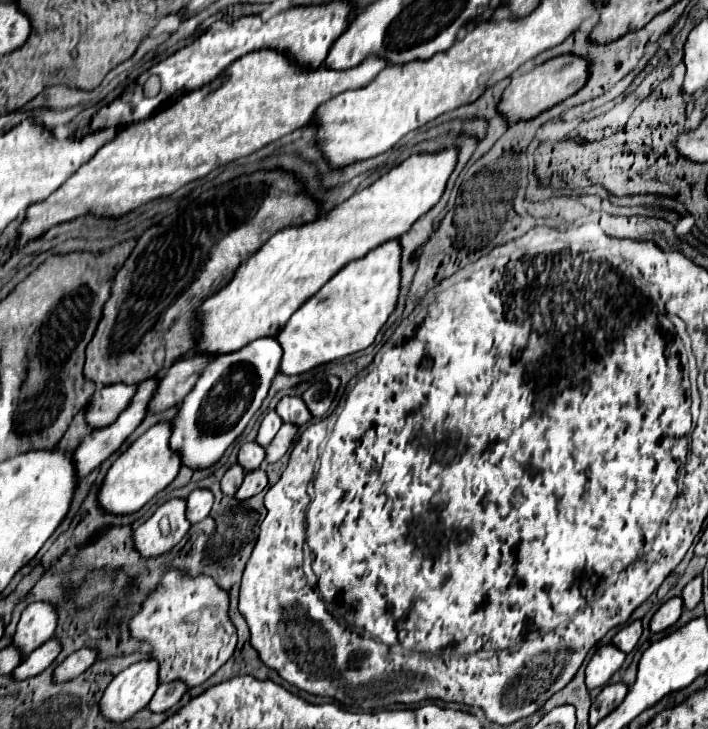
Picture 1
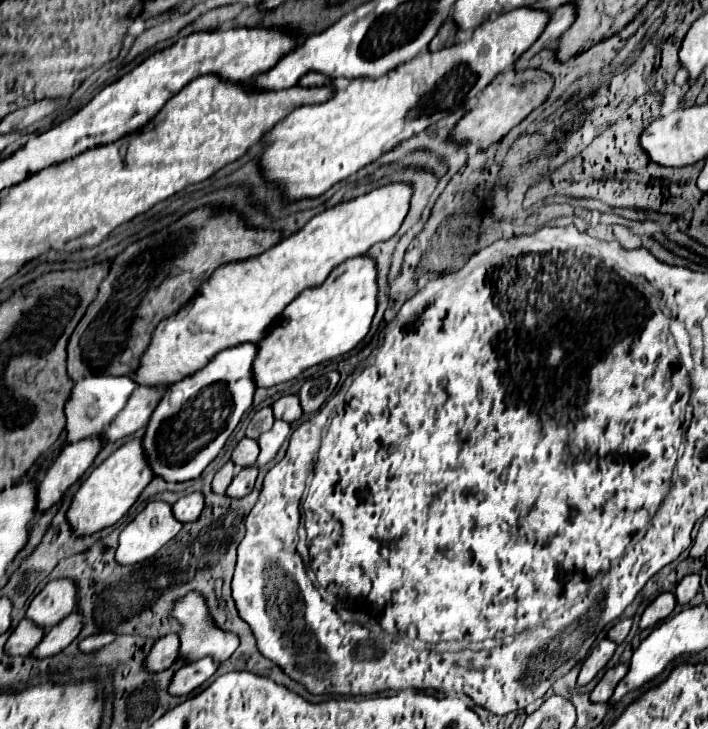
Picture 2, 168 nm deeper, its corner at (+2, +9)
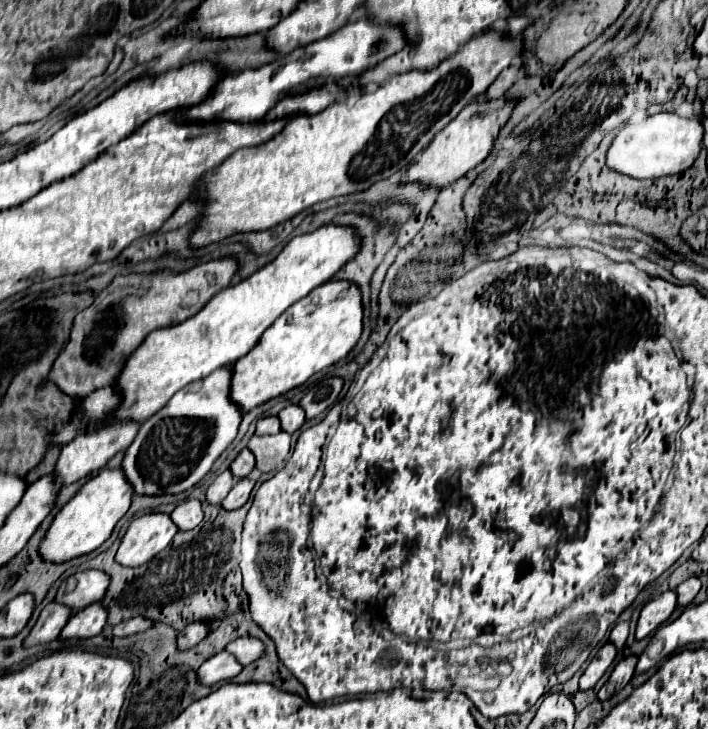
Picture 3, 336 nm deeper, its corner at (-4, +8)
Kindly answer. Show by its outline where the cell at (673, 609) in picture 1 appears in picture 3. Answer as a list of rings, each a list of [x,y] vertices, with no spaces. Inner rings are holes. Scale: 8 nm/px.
[[[666,591],[660,597],[656,597],[654,601],[650,601],[638,619],[638,627],[636,627],[636,639],[644,639],[646,635],[650,635],[656,627],[660,627],[664,621],[670,619],[670,615],[676,609],[676,593],[674,591]]]

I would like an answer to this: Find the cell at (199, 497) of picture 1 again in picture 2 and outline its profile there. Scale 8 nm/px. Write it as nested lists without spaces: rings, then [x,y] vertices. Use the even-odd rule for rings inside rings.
[[[192,492],[192,494],[186,494],[182,496],[174,506],[172,506],[172,512],[176,516],[176,520],[180,520],[182,524],[186,522],[196,522],[200,512],[204,508],[204,496],[200,492]]]

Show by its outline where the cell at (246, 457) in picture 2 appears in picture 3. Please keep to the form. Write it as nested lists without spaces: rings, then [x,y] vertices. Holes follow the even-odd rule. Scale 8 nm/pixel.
[[[242,449],[240,455],[234,459],[234,463],[230,465],[234,477],[248,477],[254,467],[256,467],[256,457],[250,449]]]

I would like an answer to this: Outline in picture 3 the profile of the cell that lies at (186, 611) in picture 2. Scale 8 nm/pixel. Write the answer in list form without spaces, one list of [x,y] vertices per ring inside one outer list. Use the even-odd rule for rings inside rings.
[[[246,637],[246,639],[236,639],[236,641],[228,643],[226,645],[226,651],[230,651],[240,665],[248,665],[248,663],[256,661],[262,655],[264,645],[262,645],[260,639]]]

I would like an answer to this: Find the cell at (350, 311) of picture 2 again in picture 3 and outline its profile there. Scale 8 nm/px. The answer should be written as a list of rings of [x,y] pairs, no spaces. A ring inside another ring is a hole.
[[[346,279],[328,281],[322,289],[314,289],[314,293],[308,293],[298,305],[292,305],[282,313],[282,317],[274,321],[274,329],[270,329],[242,361],[236,361],[230,397],[242,403],[242,411],[246,413],[256,405],[302,385],[314,373],[344,359],[360,341],[362,329],[364,307],[360,287]]]

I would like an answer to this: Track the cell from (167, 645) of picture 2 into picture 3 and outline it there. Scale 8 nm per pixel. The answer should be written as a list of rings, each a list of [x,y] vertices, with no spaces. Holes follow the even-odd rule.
[[[190,623],[184,631],[178,633],[176,637],[176,647],[178,651],[186,651],[186,649],[192,649],[194,645],[198,645],[208,633],[208,627],[206,623]]]

